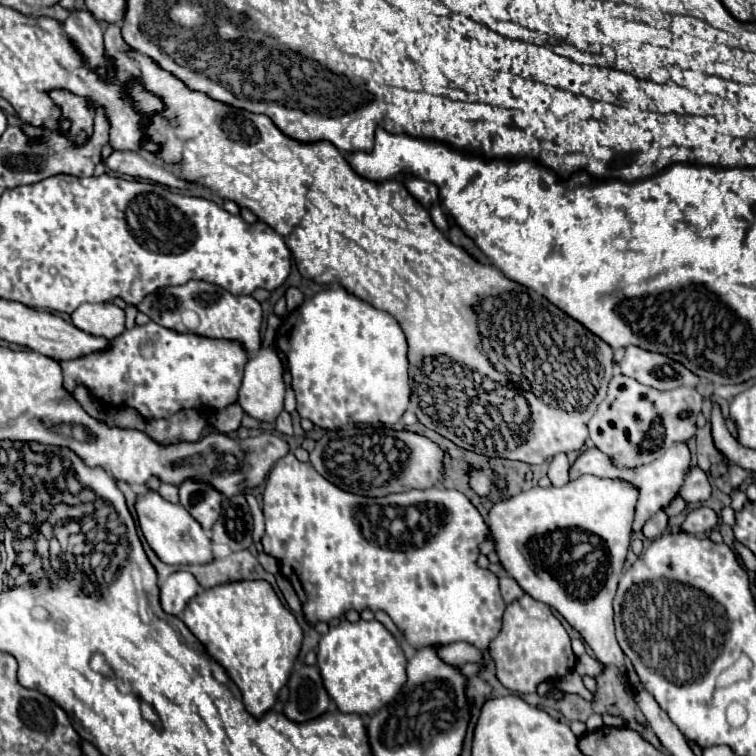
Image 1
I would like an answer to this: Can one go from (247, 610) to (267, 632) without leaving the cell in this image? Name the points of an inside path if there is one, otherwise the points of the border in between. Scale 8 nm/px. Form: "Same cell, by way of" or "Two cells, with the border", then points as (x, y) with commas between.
Same cell, by way of (250, 621)

